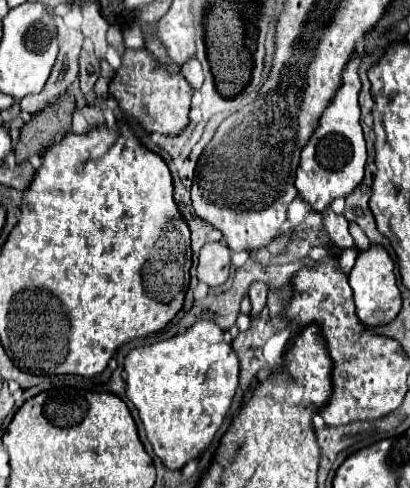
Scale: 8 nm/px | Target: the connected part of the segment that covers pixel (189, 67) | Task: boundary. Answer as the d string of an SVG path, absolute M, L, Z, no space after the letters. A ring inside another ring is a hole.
M196 57L188 59L188 61L182 65L180 71L182 71L182 75L190 81L190 85L192 85L194 89L200 89L200 87L202 87L204 75L202 75L202 65L200 65L200 61L198 61Z

